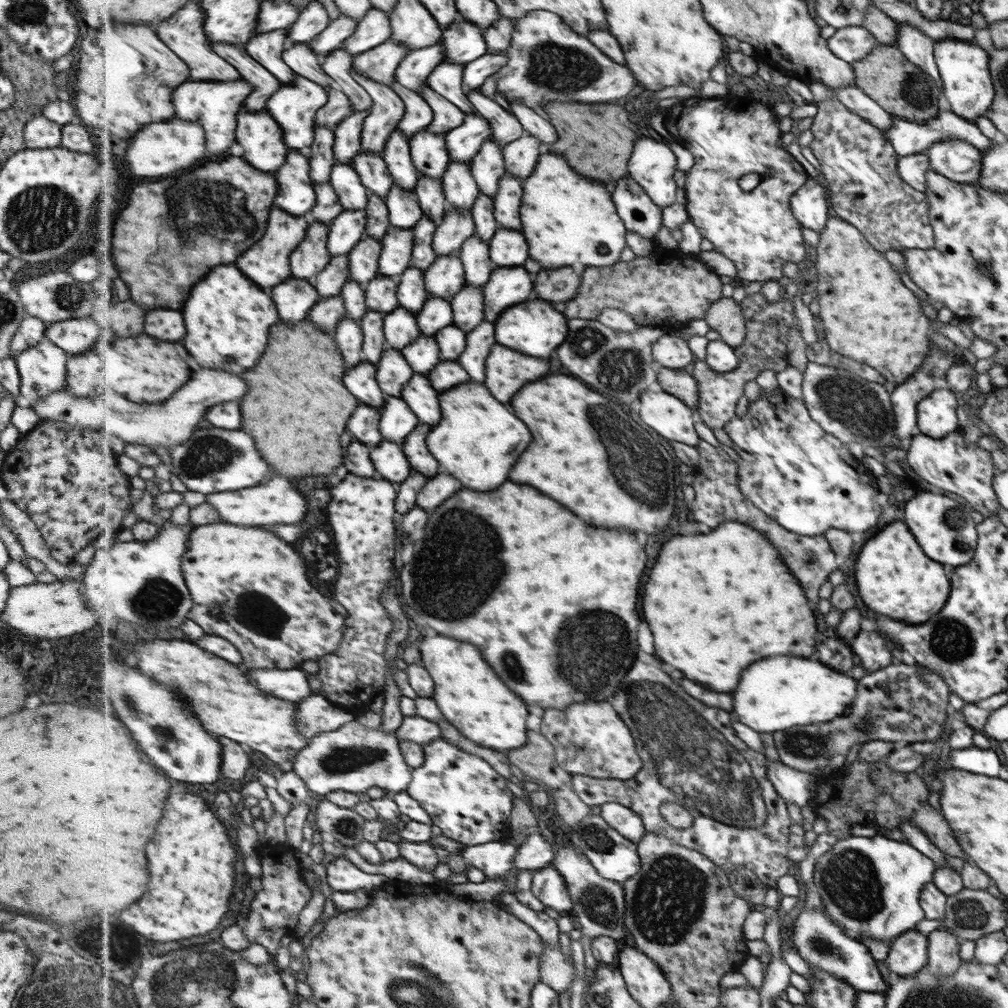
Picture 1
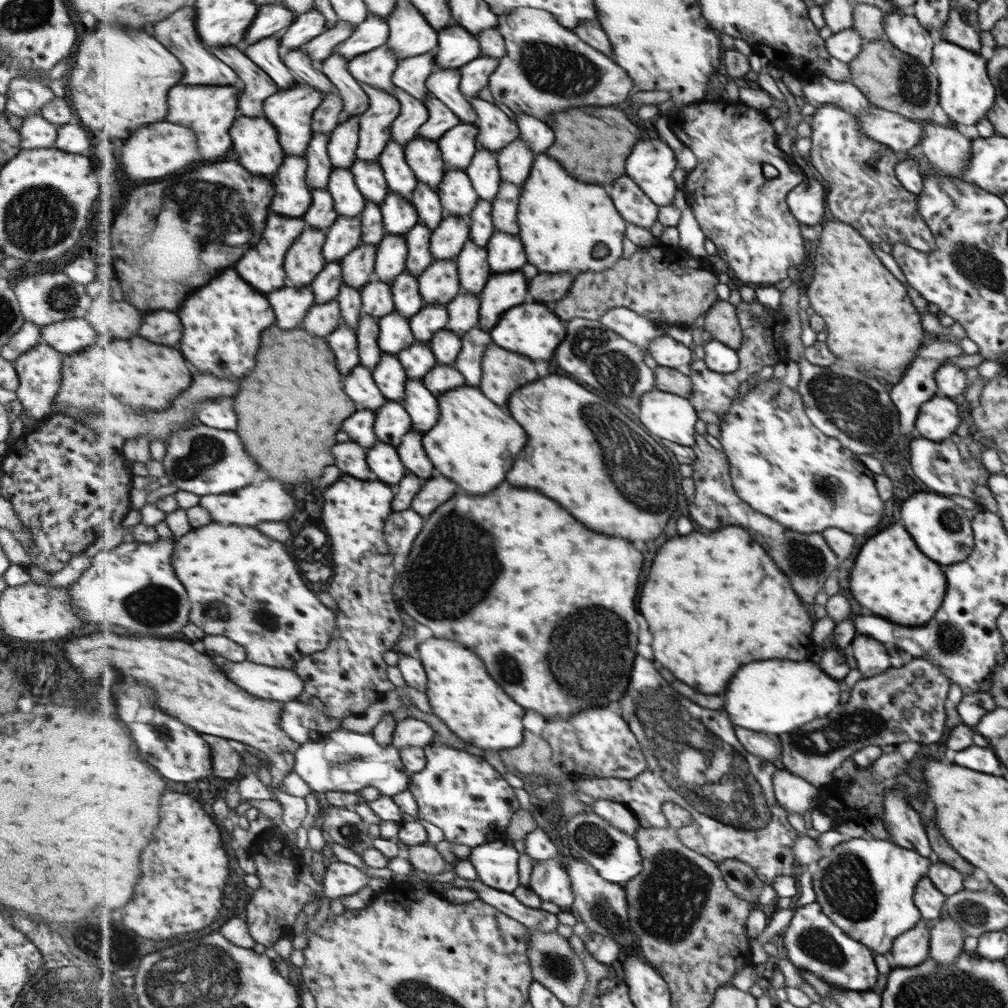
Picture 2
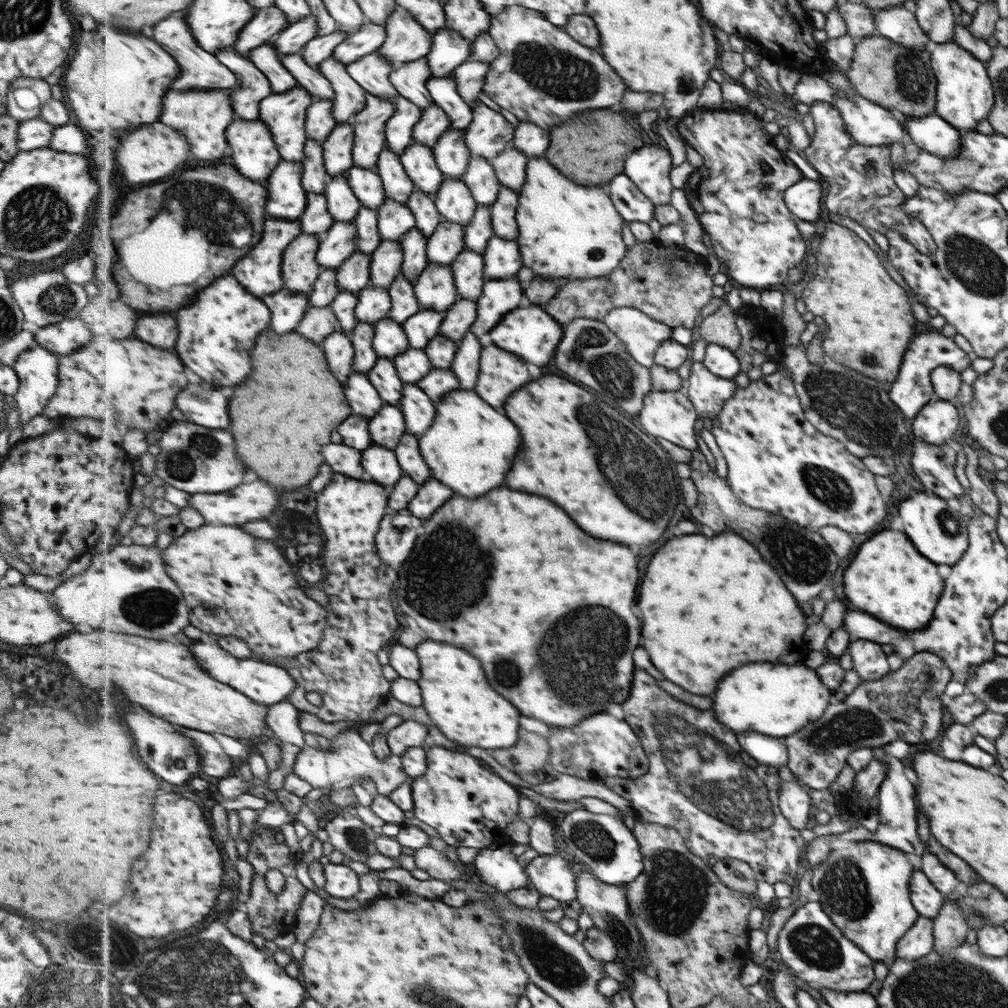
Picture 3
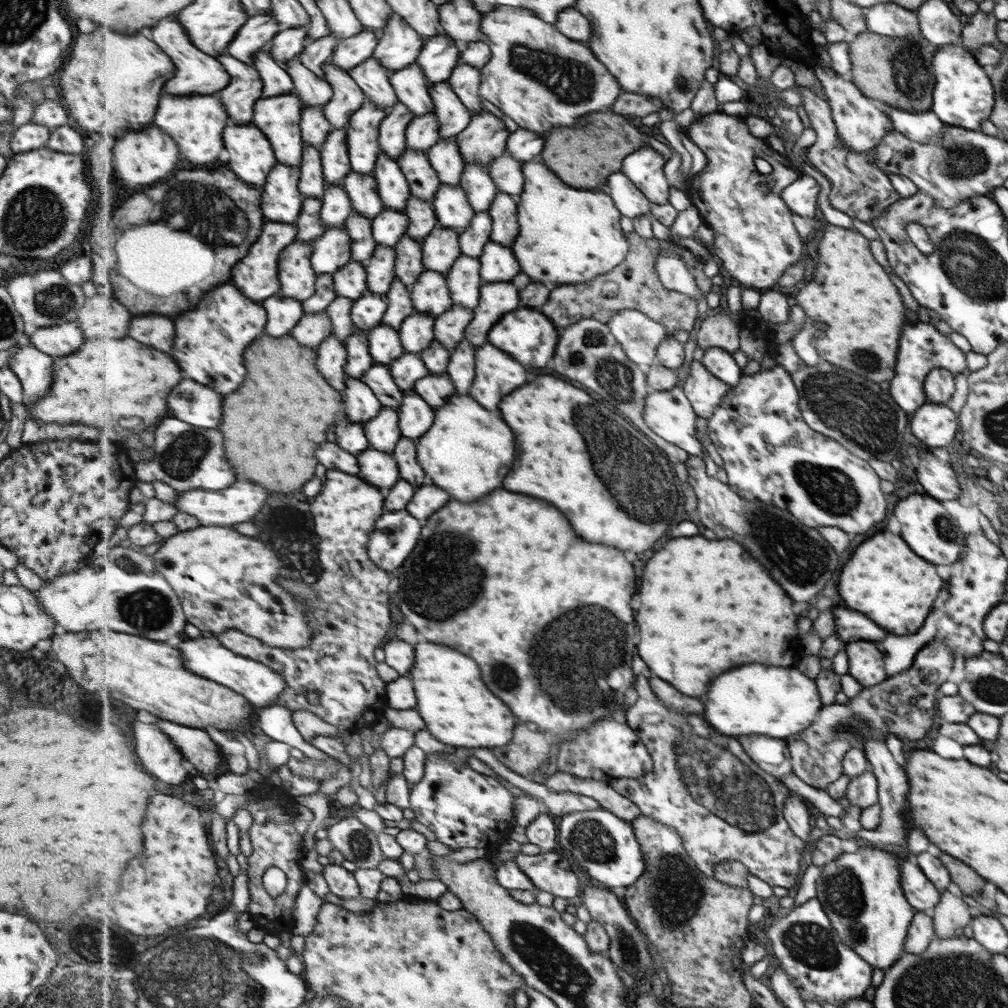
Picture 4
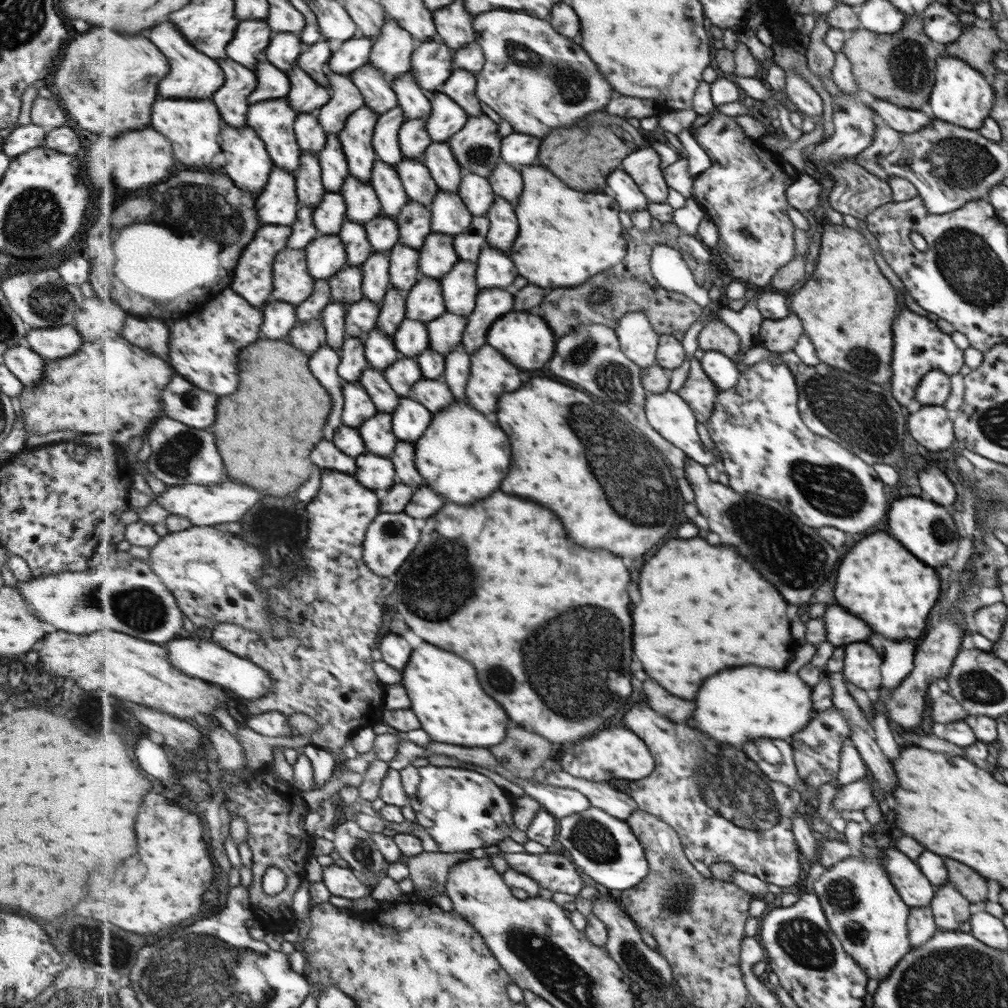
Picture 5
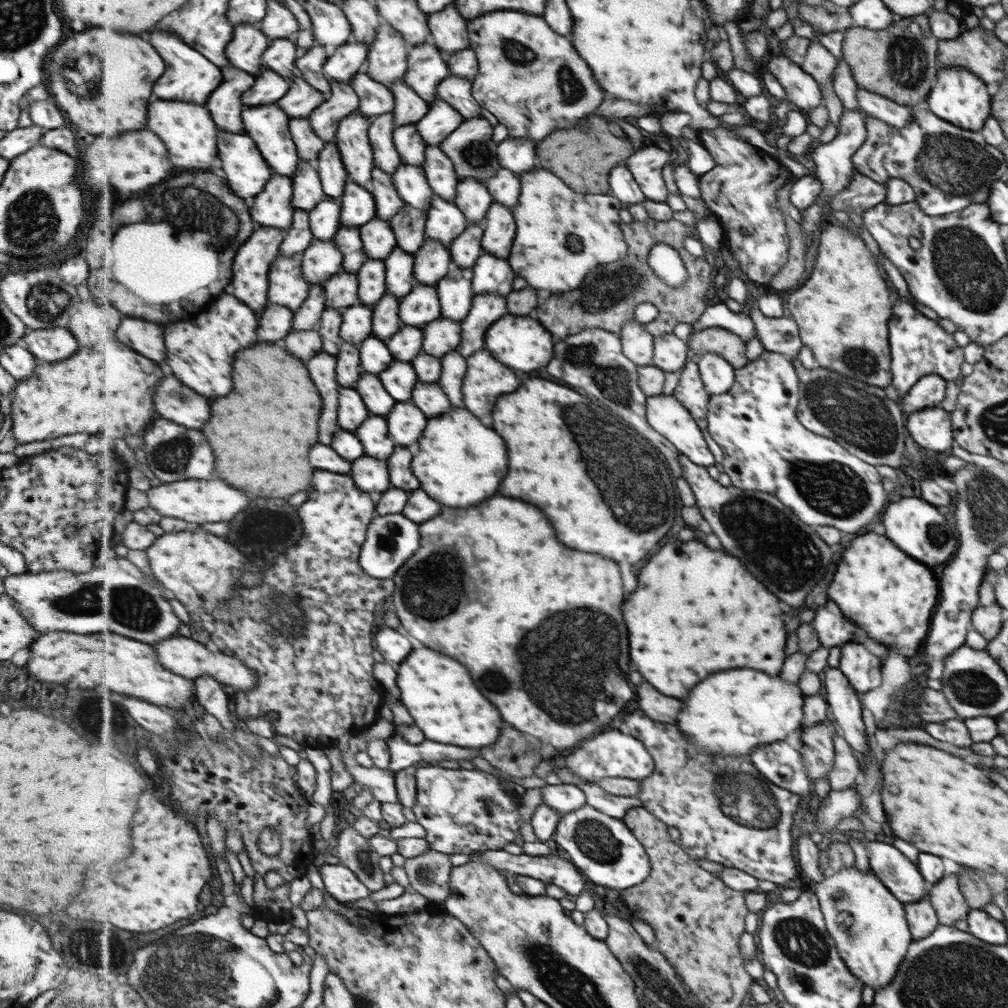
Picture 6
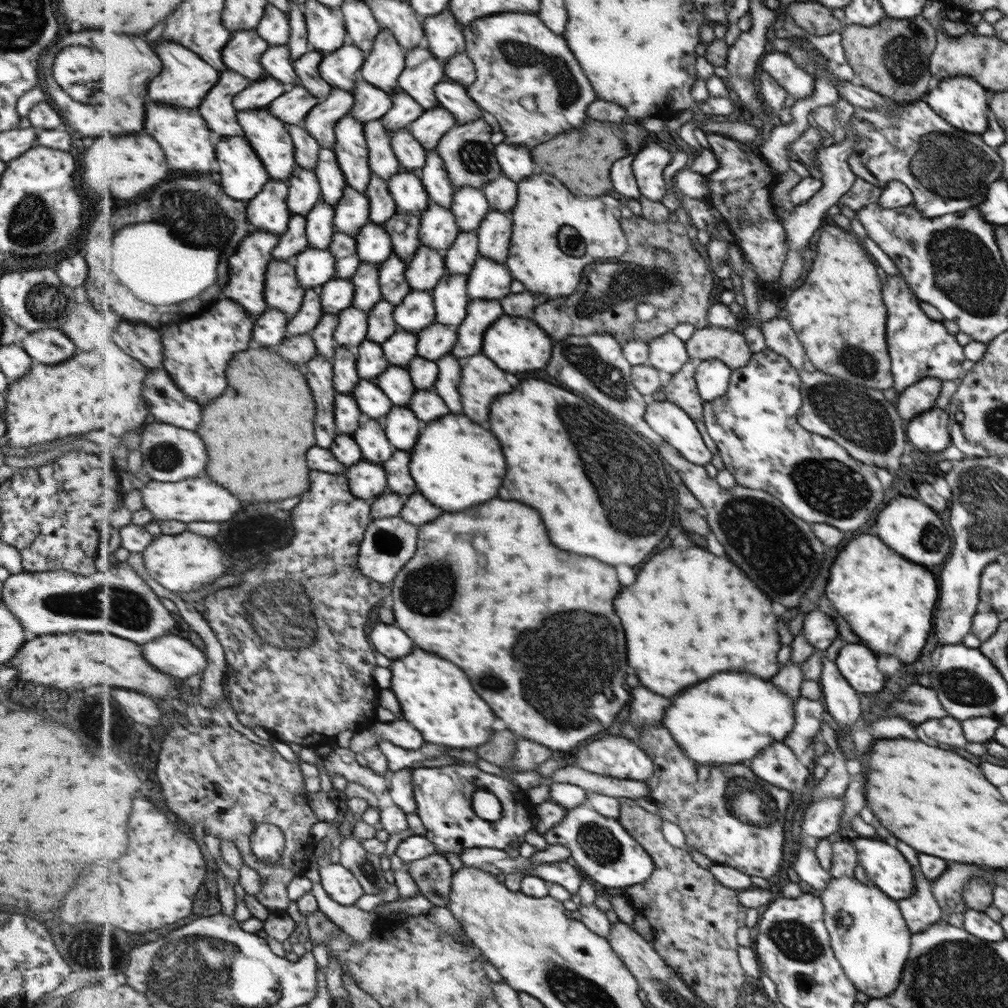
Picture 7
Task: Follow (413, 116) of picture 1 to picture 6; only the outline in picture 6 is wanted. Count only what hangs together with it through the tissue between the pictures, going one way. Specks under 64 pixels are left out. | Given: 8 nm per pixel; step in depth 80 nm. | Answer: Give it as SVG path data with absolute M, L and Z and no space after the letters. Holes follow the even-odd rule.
M393 113L374 118L369 129L369 138L372 142L376 166L391 174L403 163L397 148L395 148L395 129L395 114Z

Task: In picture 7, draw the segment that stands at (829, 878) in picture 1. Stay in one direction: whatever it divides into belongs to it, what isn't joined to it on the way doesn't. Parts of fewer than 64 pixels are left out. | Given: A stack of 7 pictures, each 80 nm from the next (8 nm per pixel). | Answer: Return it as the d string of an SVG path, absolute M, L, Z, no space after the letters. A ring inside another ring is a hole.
M853 875L832 877L820 891L825 902L825 926L833 938L833 950L841 958L846 977L868 998L883 998L896 988L905 959L911 952L908 925L894 899L890 899L875 883L861 883Z

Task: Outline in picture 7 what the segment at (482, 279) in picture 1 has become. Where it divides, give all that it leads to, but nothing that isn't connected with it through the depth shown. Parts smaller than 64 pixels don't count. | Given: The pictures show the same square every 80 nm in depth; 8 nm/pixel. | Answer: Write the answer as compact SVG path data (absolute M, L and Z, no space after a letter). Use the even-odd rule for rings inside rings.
M447 272L433 292L436 298L436 321L457 328L468 313L471 302L468 290L470 275Z

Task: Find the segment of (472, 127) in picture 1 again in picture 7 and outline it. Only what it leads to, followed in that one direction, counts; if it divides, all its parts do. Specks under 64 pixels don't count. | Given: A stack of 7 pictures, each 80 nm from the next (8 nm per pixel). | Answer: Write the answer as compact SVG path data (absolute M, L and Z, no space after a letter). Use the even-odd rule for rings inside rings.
M436 151L427 153L426 165L420 173L431 202L436 202L445 208L452 208L457 188L451 182L443 158Z

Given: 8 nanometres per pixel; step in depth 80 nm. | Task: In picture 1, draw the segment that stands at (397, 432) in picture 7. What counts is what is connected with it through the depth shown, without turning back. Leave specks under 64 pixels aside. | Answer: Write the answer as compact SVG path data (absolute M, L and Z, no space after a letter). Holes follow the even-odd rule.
M415 374L403 389L402 398L417 413L421 423L437 426L443 417L440 393L426 374Z

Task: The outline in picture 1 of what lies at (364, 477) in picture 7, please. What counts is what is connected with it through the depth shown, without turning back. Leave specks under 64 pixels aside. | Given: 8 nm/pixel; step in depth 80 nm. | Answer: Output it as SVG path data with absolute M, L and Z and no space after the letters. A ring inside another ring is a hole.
M383 440L370 453L380 476L389 478L391 482L400 484L414 471L400 444Z

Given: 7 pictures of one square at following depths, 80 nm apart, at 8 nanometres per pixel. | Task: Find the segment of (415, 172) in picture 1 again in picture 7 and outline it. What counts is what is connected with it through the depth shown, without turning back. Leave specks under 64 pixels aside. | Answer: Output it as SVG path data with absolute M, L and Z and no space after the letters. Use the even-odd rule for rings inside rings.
M372 173L372 181L366 194L372 200L371 223L383 225L398 213L398 202L392 195L388 181L381 178L381 175Z

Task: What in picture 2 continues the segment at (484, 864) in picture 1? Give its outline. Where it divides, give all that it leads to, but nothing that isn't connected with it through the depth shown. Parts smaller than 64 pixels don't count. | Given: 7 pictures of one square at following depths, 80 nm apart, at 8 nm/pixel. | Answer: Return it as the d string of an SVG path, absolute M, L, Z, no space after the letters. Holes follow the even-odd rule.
M501 840L473 848L468 860L475 866L478 877L485 885L512 893L522 886L519 880L519 854L509 841Z

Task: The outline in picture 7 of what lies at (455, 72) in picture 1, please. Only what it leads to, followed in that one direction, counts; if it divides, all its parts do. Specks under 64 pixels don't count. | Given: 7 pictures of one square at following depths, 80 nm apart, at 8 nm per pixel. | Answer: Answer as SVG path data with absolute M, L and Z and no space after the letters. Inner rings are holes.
M441 105L435 110L426 110L423 116L408 126L427 153L435 152L439 142L453 127L457 127L457 118Z

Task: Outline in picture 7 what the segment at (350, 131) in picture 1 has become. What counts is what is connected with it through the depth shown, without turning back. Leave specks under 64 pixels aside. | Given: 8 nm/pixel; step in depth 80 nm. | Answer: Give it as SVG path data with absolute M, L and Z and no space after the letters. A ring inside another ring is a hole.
M334 150L320 151L315 171L320 178L323 201L335 207L343 198L348 182Z

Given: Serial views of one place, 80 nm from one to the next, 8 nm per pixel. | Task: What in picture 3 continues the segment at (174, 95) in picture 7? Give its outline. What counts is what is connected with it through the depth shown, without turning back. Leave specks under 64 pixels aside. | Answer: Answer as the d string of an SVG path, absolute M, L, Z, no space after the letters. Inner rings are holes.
M181 10L177 14L171 14L167 20L161 20L155 26L153 32L155 32L153 38L167 52L171 52L177 58L177 62L181 64L181 68L183 68L183 72L179 76L181 80L173 84L173 90L203 90L203 88L205 90L211 90L211 88L231 88L232 90L234 87L237 87L237 75L232 70L229 70L225 63L219 62L215 54L209 54L207 50L203 50L197 44L195 36L193 36L193 32L191 32L191 28L187 24L187 10Z

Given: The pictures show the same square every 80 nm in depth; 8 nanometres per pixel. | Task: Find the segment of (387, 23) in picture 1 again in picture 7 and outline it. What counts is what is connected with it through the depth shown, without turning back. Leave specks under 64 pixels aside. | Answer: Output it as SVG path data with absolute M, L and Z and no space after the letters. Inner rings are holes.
M351 43L331 52L320 64L320 73L332 89L347 90L355 94L359 73L364 68L367 54Z

